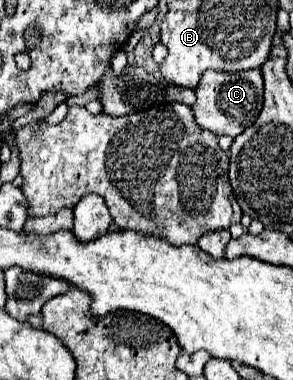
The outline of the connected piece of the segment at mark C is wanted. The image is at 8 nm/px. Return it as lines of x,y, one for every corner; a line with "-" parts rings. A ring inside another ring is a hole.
260,68
242,70
242,72
206,70
202,74
202,82
198,84
198,90
196,90
198,100
192,106
192,110
198,126
214,134
230,134
236,138
258,118
262,110
262,94
264,94
264,80
262,80

